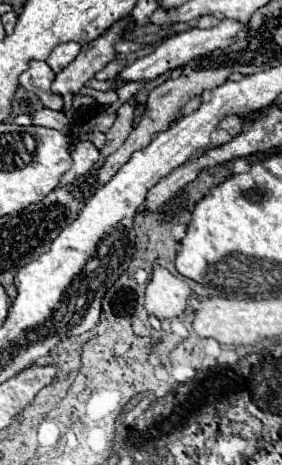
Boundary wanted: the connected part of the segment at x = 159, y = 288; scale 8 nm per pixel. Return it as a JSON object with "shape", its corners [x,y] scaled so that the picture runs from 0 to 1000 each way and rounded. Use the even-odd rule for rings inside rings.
{"shape":[[[553,570],[518,613],[511,660],[532,677],[553,677],[560,686],[631,682],[660,665],[674,630],[681,622],[652,600],[617,596],[596,578]]]}

